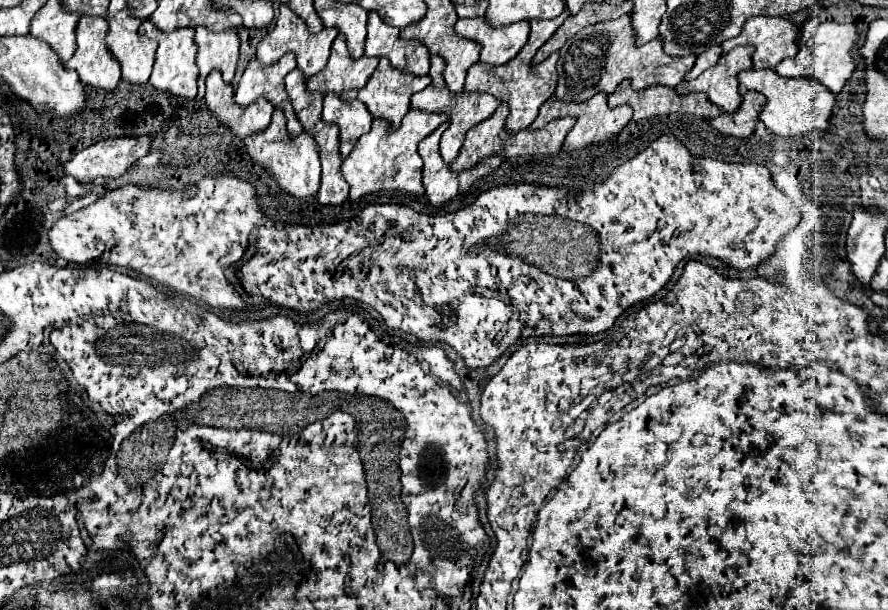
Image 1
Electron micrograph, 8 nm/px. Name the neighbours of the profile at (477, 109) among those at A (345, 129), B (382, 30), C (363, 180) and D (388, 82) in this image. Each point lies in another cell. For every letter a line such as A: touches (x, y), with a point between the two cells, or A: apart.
A: apart
B: touches (429, 65)
C: touches (430, 112)
D: touches (419, 91)

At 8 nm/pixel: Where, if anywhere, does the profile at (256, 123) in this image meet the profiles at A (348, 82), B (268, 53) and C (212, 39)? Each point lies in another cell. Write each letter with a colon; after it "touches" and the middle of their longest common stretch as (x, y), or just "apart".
A: apart
B: apart
C: touches (206, 78)

